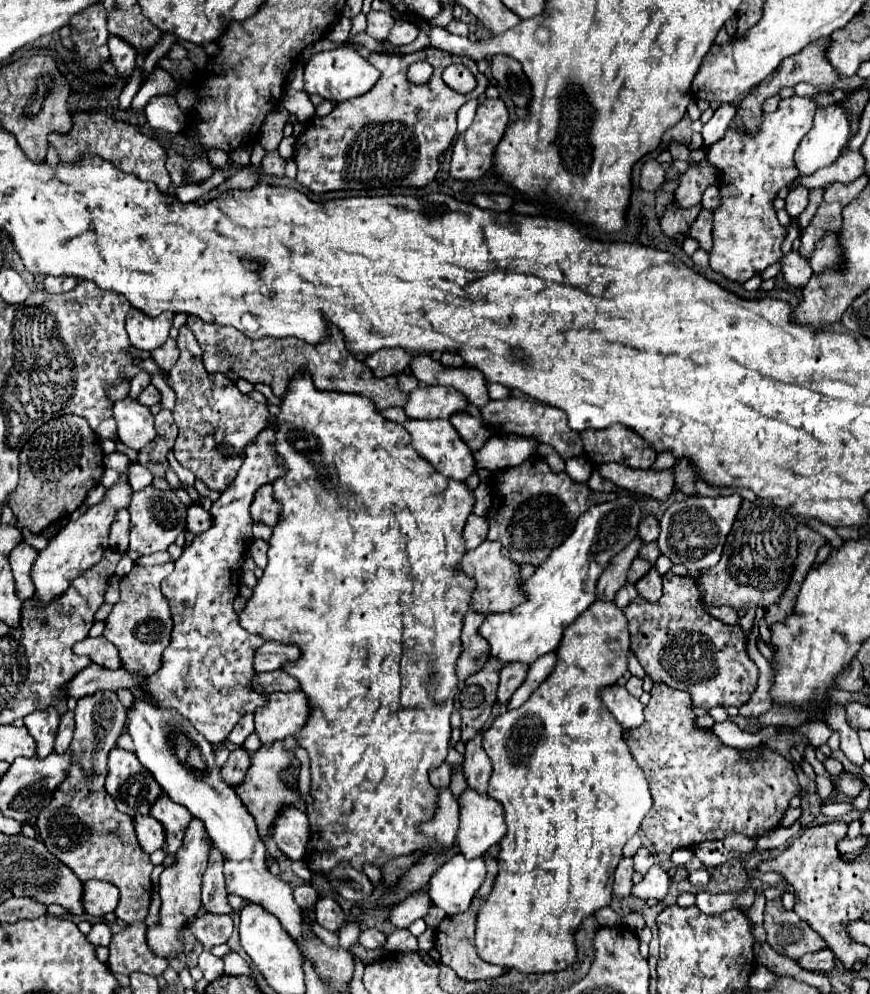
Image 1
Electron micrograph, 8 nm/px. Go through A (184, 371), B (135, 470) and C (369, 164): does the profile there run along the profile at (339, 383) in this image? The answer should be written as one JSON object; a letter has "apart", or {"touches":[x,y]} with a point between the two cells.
{"A":{"touches":[200,348]},"B":"apart","C":"apart"}

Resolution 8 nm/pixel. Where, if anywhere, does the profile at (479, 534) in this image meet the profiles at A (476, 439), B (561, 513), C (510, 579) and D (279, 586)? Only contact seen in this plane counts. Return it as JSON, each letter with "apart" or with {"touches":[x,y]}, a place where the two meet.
{"A":"apart","B":{"touches":[488,527]},"C":{"touches":[477,546]},"D":{"touches":[462,531]}}

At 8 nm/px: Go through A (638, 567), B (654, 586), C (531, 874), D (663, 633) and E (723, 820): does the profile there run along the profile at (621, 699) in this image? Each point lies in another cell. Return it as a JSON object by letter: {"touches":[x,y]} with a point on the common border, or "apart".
{"A":"apart","B":"apart","C":{"touches":[606,707]},"D":"apart","E":{"touches":[643,720]}}

